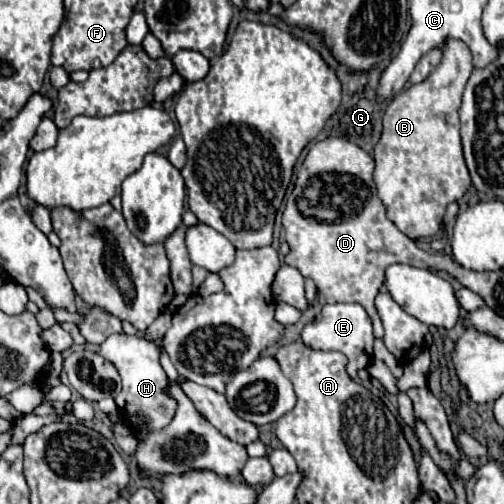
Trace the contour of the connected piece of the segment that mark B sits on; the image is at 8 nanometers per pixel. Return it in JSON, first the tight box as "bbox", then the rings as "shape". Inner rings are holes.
{"bbox":[375,39,473,241],"shape":[[[449,39],[443,47],[441,65],[429,75],[427,81],[411,85],[401,91],[385,109],[383,115],[383,135],[375,145],[375,185],[377,195],[387,207],[387,217],[403,231],[409,239],[417,241],[421,237],[435,237],[443,227],[445,209],[449,203],[459,201],[465,191],[471,187],[469,171],[465,167],[461,137],[459,137],[459,107],[465,83],[473,71],[471,53],[463,41]]]}

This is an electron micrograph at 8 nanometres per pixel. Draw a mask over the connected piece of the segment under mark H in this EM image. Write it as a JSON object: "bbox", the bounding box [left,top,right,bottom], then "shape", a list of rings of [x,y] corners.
{"bbox":[99,335,177,437],"shape":[[[111,335],[99,349],[99,353],[117,367],[123,379],[123,391],[117,397],[117,407],[121,411],[137,413],[149,419],[149,423],[141,425],[141,437],[151,431],[163,429],[173,419],[173,413],[177,409],[177,403],[167,393],[169,379],[159,363],[159,347],[161,343],[151,343],[147,339],[139,339],[131,335]]]}

